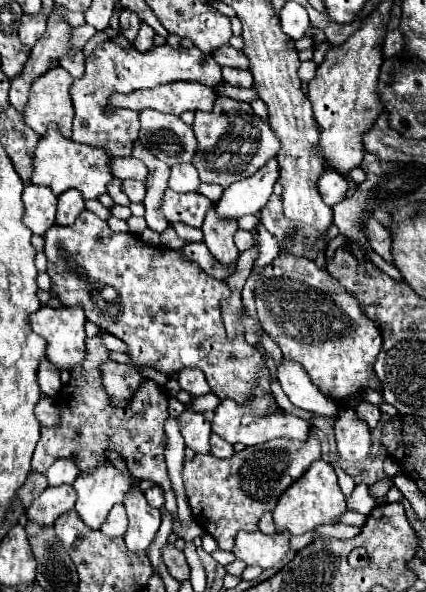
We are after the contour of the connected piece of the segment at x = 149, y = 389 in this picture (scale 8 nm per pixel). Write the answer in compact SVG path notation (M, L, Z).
M99 335L87 339L85 349L87 349L85 365L71 369L69 383L63 385L61 393L57 393L55 397L55 405L61 411L61 421L55 427L41 429L41 439L33 453L31 470L45 473L61 457L75 461L75 465L81 471L95 469L97 465L107 461L105 451L111 447L127 461L129 471L133 473L135 479L149 479L163 491L171 491L171 481L163 457L165 451L163 423L169 417L165 391L159 391L159 387L147 379L125 409L111 407L99 375L99 365L109 359L107 349L103 347Z

